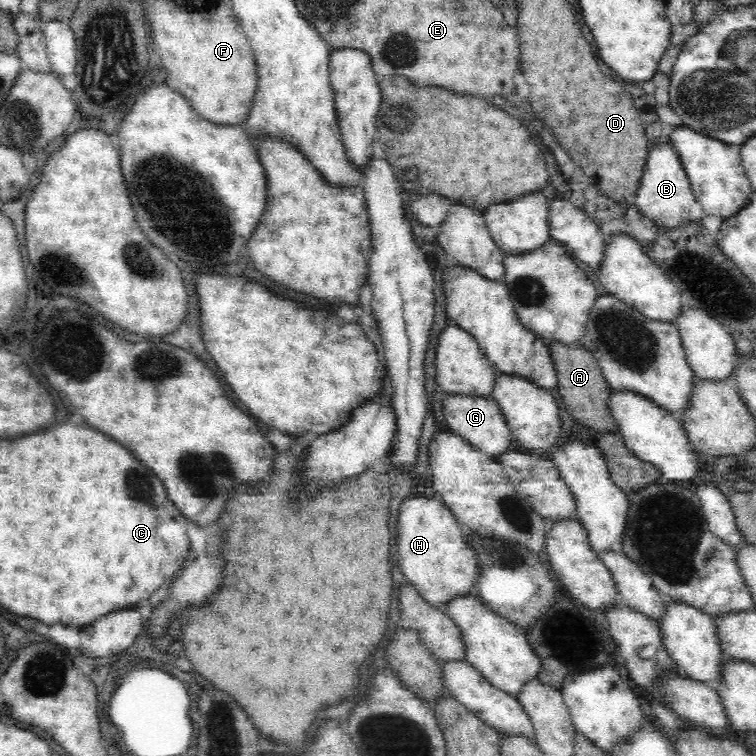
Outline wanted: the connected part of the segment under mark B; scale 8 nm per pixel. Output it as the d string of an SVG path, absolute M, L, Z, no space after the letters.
M656 140L656 142L648 142L645 162L644 170L634 192L636 207L658 225L664 225L668 229L686 224L690 206L697 200L682 161L678 156L678 151L674 149L674 145L670 141L661 142Z

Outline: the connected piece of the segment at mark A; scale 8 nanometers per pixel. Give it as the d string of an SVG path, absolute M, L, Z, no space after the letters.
M552 340L546 342L546 345L549 348L554 373L556 373L556 388L554 390L562 396L562 404L564 404L565 410L568 410L578 422L582 422L582 424L586 424L594 430L608 432L610 426L612 426L610 415L607 412L608 406L606 406L608 386L594 355L580 342L568 345Z

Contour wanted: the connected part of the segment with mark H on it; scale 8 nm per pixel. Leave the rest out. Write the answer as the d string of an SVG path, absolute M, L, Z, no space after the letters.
M438 497L408 498L400 504L396 524L398 566L406 580L430 604L442 609L448 599L472 594L477 575L477 558L474 551L462 542L464 532L450 509Z

